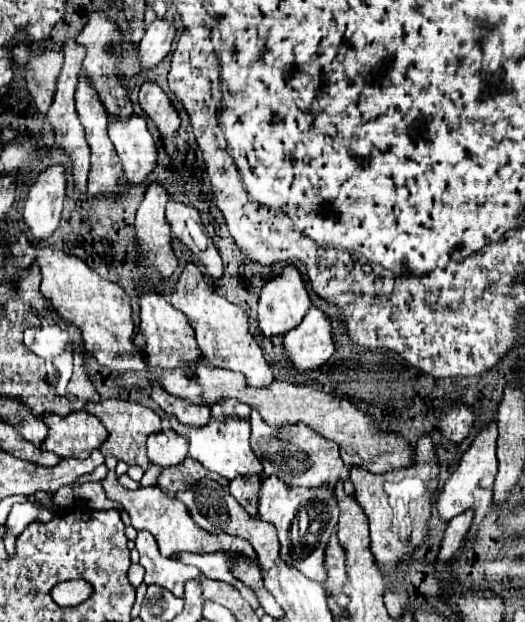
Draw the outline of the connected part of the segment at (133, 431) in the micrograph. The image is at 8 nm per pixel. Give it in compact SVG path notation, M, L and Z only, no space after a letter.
M102 399L98 403L90 403L86 411L96 415L102 421L102 425L108 429L106 445L100 447L100 453L104 457L114 455L118 461L124 461L126 465L138 465L142 467L142 471L148 469L150 461L146 457L146 437L160 431L160 417L152 409L124 399Z

